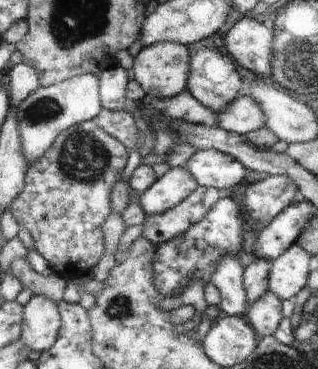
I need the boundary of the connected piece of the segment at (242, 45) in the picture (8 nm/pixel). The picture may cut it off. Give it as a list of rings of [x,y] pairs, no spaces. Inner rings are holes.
[[[245,17],[236,21],[225,35],[225,51],[235,63],[269,78],[274,57],[274,29],[269,23],[256,23]]]

